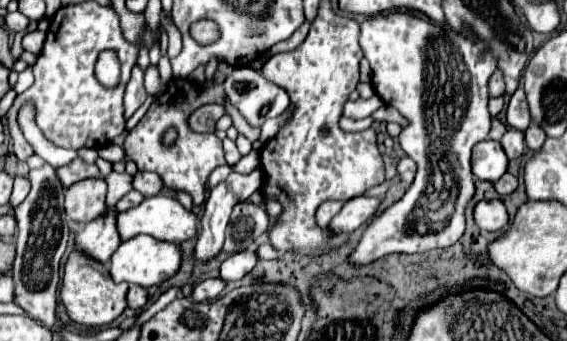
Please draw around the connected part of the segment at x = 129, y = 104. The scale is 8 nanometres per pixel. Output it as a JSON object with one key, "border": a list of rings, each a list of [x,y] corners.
{"border":[[[135,66],[131,80],[127,84],[127,90],[125,90],[125,100],[123,100],[125,120],[129,120],[135,114],[135,110],[145,102],[145,98],[147,98],[147,92],[143,86],[143,72],[139,70],[139,66]]]}

